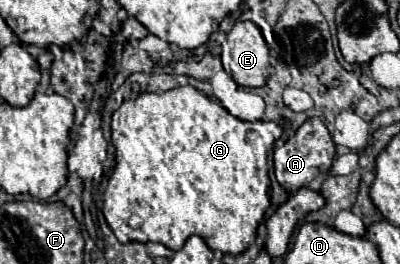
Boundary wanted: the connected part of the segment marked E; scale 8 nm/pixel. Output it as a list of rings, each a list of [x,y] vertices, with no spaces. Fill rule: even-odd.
[[[237,22],[221,44],[222,66],[239,86],[259,88],[269,78],[269,48],[253,22]]]

